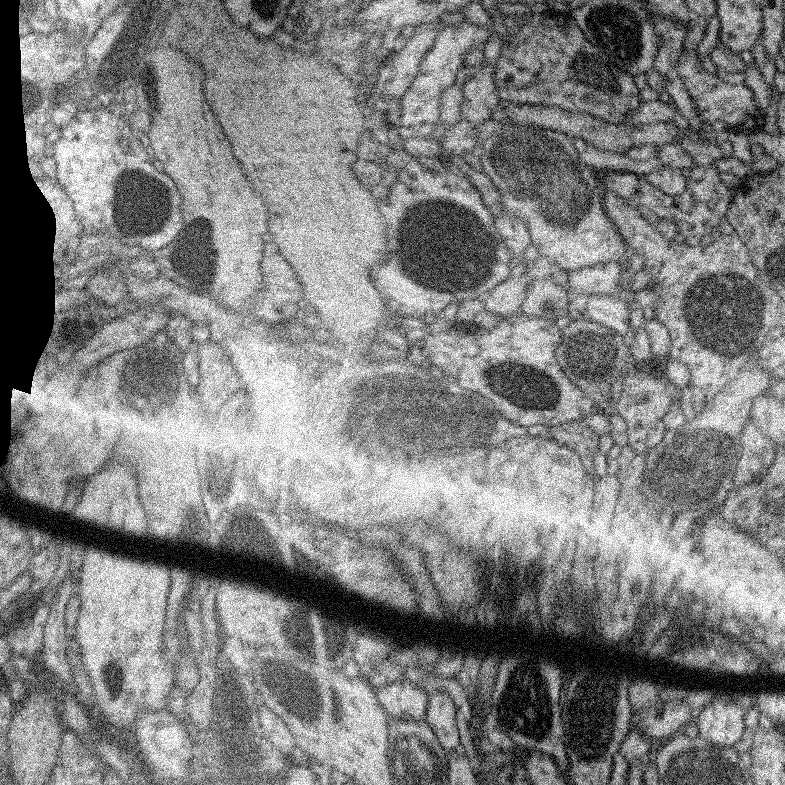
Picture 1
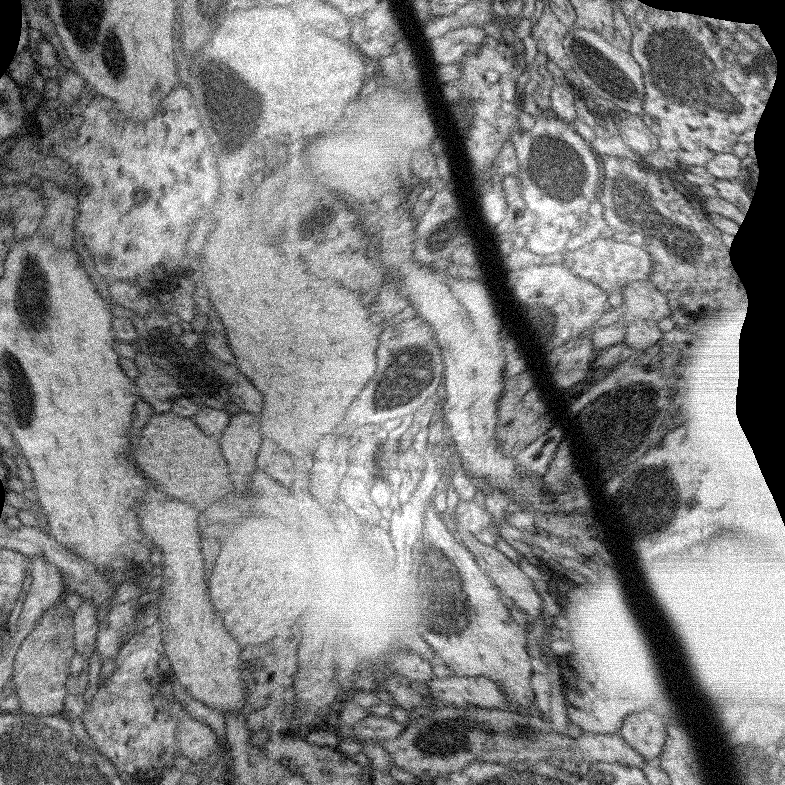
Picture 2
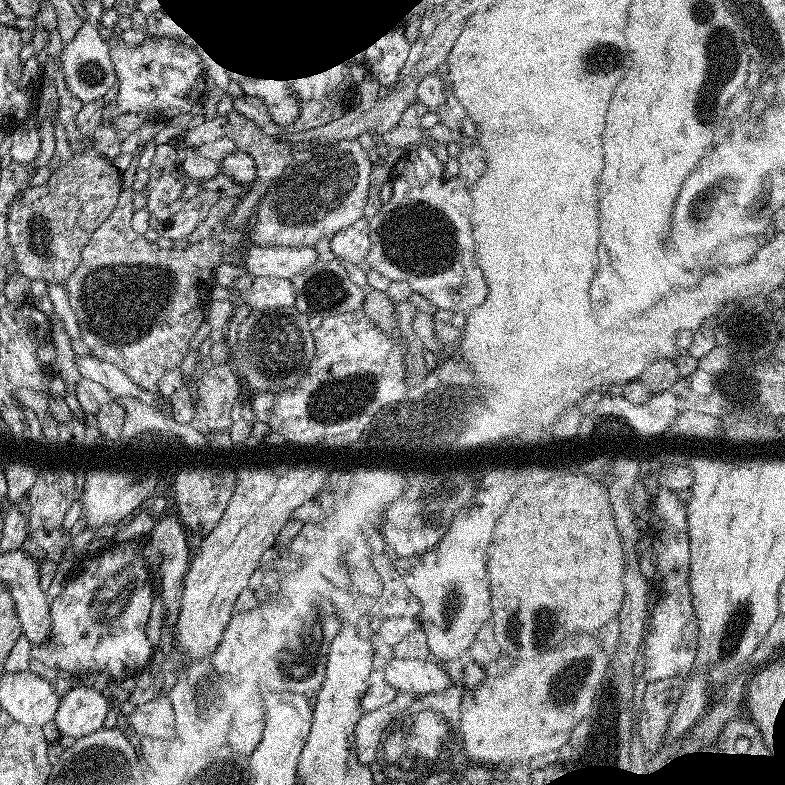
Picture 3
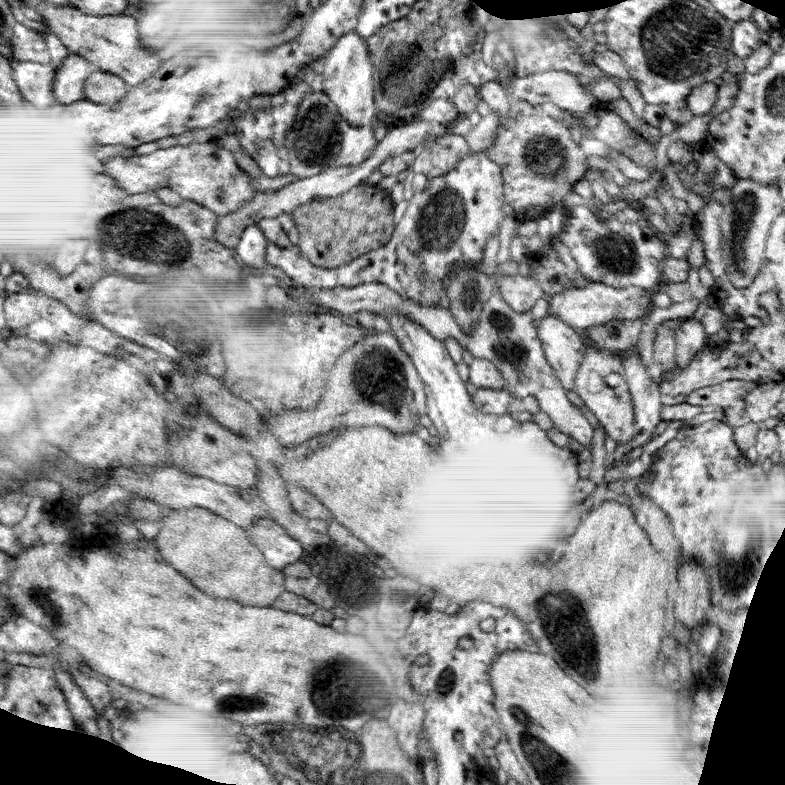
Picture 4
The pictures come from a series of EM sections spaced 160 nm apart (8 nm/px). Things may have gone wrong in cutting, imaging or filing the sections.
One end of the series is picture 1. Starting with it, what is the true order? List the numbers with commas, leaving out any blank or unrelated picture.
1, 3, 4, 2

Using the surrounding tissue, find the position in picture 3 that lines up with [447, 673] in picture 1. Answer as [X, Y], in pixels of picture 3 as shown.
[385, 650]

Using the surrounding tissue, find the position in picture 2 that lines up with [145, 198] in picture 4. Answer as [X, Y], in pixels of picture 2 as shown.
[490, 621]

